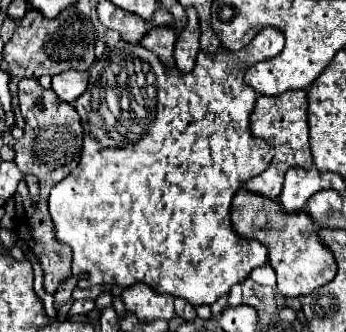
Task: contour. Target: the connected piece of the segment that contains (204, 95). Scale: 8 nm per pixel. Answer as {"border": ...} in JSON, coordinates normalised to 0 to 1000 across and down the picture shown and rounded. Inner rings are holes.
{"border":[[[772,81],[772,87],[749,93],[749,105],[697,154],[662,160],[662,154],[639,148],[639,154],[627,154],[621,172],[581,154],[569,166],[564,208],[540,226],[517,220],[517,208],[477,208],[471,190],[460,190],[460,178],[448,178],[448,166],[436,166],[436,154],[425,154],[419,142],[355,130],[355,123],[344,123],[332,142],[315,142],[303,154],[303,166],[269,190],[269,202],[257,208],[251,274],[211,316],[234,352],[234,377],[240,377],[240,401],[246,401],[234,485],[228,485],[228,503],[217,503],[217,515],[205,527],[194,527],[194,539],[165,551],[142,587],[142,642],[147,642],[147,660],[159,672],[165,720],[194,732],[211,750],[211,834],[223,834],[223,864],[246,870],[263,858],[303,858],[303,864],[361,870],[361,864],[379,864],[390,852],[419,852],[454,883],[529,895],[558,925],[575,925],[575,919],[621,913],[639,889],[662,883],[662,870],[673,858],[702,852],[737,804],[760,804],[772,792],[772,744],[749,738],[743,726],[708,726],[673,696],[673,684],[662,672],[662,623],[668,623],[673,587],[708,557],[708,545],[760,521],[760,509],[777,503],[777,491],[789,479],[783,437],[772,437],[754,419],[737,419],[725,407],[720,346],[737,322],[743,280],[720,256],[708,256],[702,220],[720,196],[731,196],[737,184],[754,184],[754,172],[737,178],[737,166],[806,166],[818,136],[824,136],[818,99],[801,99],[795,87]],[[298,256],[344,256],[350,262],[350,280],[338,280],[344,346],[332,346],[321,370],[309,370],[303,346],[298,346],[298,304],[303,304],[303,262]]]}

